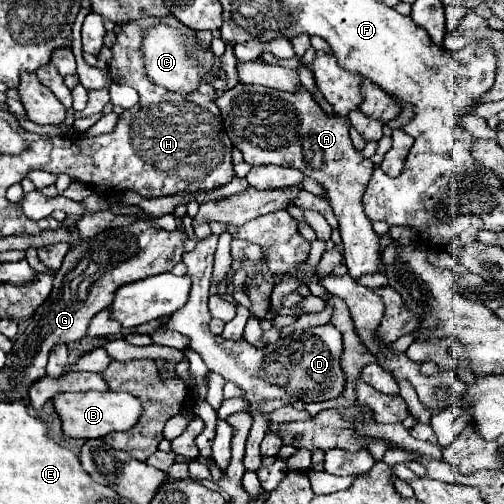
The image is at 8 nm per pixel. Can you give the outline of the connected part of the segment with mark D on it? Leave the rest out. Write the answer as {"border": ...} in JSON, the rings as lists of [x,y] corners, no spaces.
{"border":[[[212,234],[206,240],[200,240],[194,252],[186,252],[184,264],[188,266],[188,274],[192,280],[188,302],[172,314],[170,322],[166,324],[170,330],[176,330],[190,338],[190,348],[200,354],[204,364],[210,372],[220,374],[224,380],[234,382],[242,388],[242,398],[250,404],[256,404],[262,412],[272,412],[276,408],[294,404],[294,402],[326,402],[332,398],[342,396],[346,378],[340,368],[342,356],[342,334],[332,326],[316,326],[308,330],[296,330],[294,336],[282,338],[268,348],[254,348],[244,338],[238,344],[230,344],[222,336],[210,332],[210,312],[208,312],[208,288],[212,278],[212,264],[214,264],[214,250],[216,250],[218,236]]]}

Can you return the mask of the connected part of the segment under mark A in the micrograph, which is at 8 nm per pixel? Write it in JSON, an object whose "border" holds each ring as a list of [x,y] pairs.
{"border":[[[236,84],[232,90],[226,90],[218,96],[216,104],[220,106],[222,112],[222,122],[224,128],[234,142],[244,154],[244,160],[252,166],[262,166],[262,164],[278,164],[278,166],[290,166],[300,170],[304,176],[320,182],[324,190],[328,192],[330,204],[334,208],[334,214],[338,218],[338,230],[342,236],[344,244],[344,264],[348,266],[348,274],[356,280],[362,274],[368,272],[378,272],[378,236],[372,230],[372,222],[364,214],[362,208],[362,194],[366,190],[366,184],[372,176],[374,164],[352,146],[352,140],[348,136],[350,132],[350,120],[340,118],[340,116],[328,116],[318,102],[312,98],[312,94],[300,86],[296,92],[280,92],[280,90],[270,90],[264,86],[250,86],[250,84]]]}

